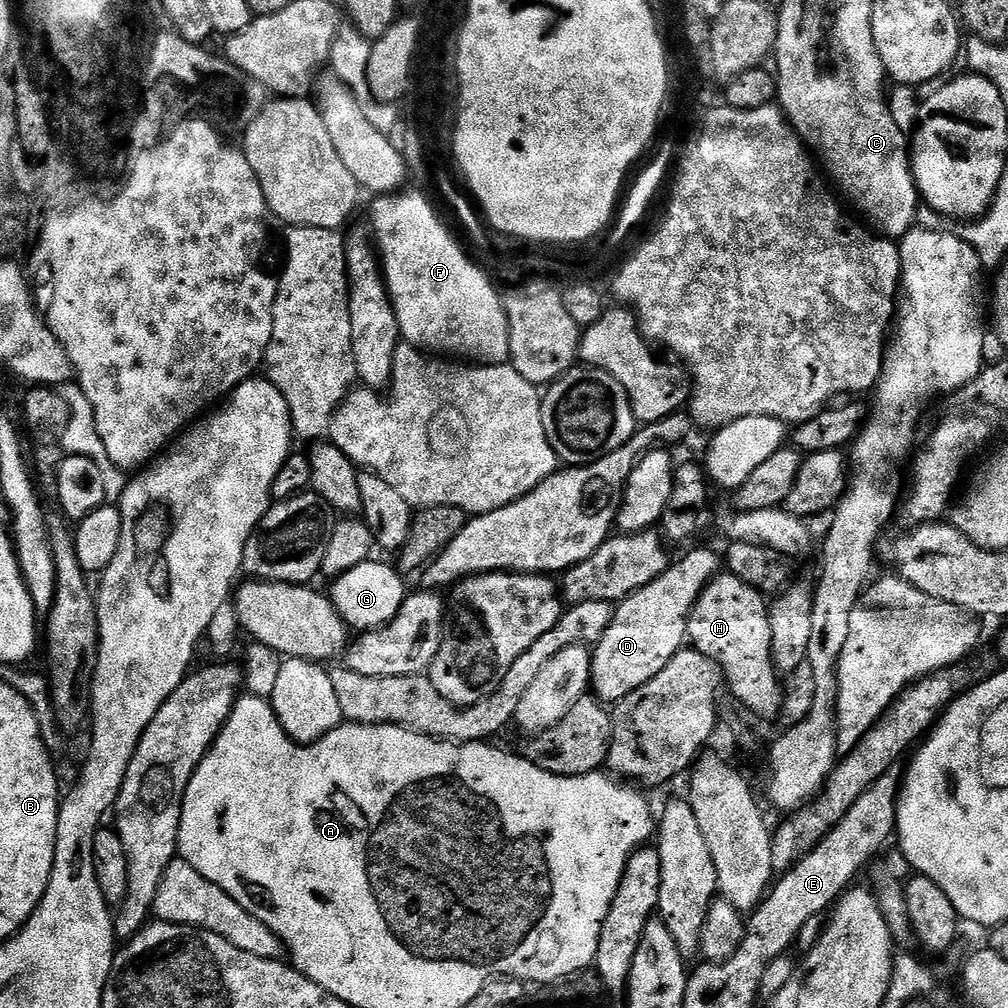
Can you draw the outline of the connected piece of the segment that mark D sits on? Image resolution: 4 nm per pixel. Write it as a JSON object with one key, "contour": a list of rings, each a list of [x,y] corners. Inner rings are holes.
{"contour":[[[696,548],[669,566],[658,578],[615,605],[612,621],[602,638],[591,649],[591,691],[597,700],[614,706],[638,686],[646,686],[688,640],[688,619],[704,587],[716,579],[722,560],[708,548]]]}

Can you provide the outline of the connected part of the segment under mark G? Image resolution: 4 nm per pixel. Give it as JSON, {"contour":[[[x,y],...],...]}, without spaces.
{"contour":[[[369,558],[365,564],[354,566],[354,570],[346,570],[346,574],[335,577],[331,581],[330,599],[338,614],[357,633],[369,632],[372,628],[381,628],[389,624],[404,605],[406,589],[405,577],[395,567],[392,568],[382,561]]]}

